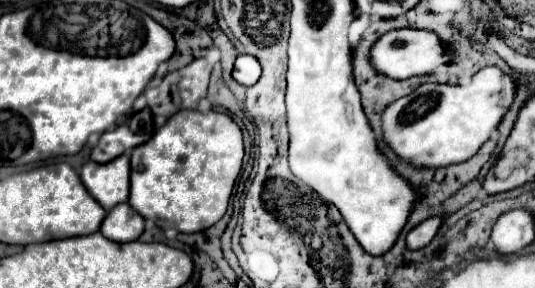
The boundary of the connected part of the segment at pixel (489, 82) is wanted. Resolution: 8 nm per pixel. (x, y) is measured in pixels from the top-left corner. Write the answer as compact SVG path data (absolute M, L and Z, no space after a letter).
M498 67L480 69L468 85L426 83L394 101L382 115L386 143L416 167L446 167L474 157L490 139L516 95L516 81Z

